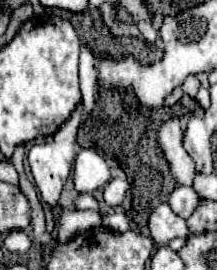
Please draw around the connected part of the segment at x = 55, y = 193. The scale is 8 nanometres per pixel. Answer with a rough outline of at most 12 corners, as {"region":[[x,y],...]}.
{"region":[[84,105],[32,145],[28,163],[42,199],[56,209],[76,159]]}

